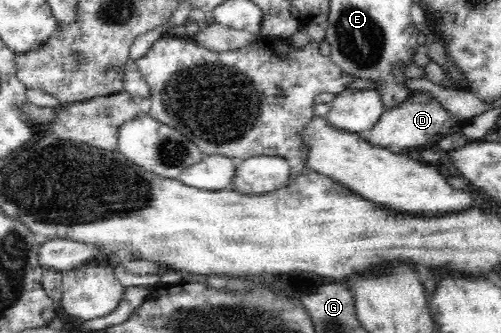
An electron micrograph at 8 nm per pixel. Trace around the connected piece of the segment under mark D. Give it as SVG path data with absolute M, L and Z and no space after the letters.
M419 93L414 99L400 107L384 110L379 120L369 128L369 132L365 130L361 133L361 137L377 148L389 149L397 153L409 147L423 146L430 142L436 143L444 134L462 125L460 120L454 119L445 109L441 108L441 105L431 98L431 95Z

